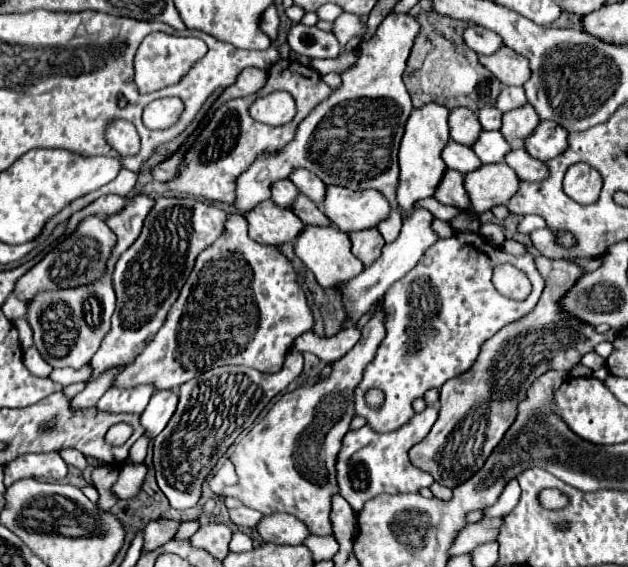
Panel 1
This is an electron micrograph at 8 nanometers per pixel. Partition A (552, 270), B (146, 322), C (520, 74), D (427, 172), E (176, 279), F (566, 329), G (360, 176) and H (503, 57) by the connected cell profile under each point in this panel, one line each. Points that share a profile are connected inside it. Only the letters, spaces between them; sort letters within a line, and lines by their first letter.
A F
B E
C H
D
G

